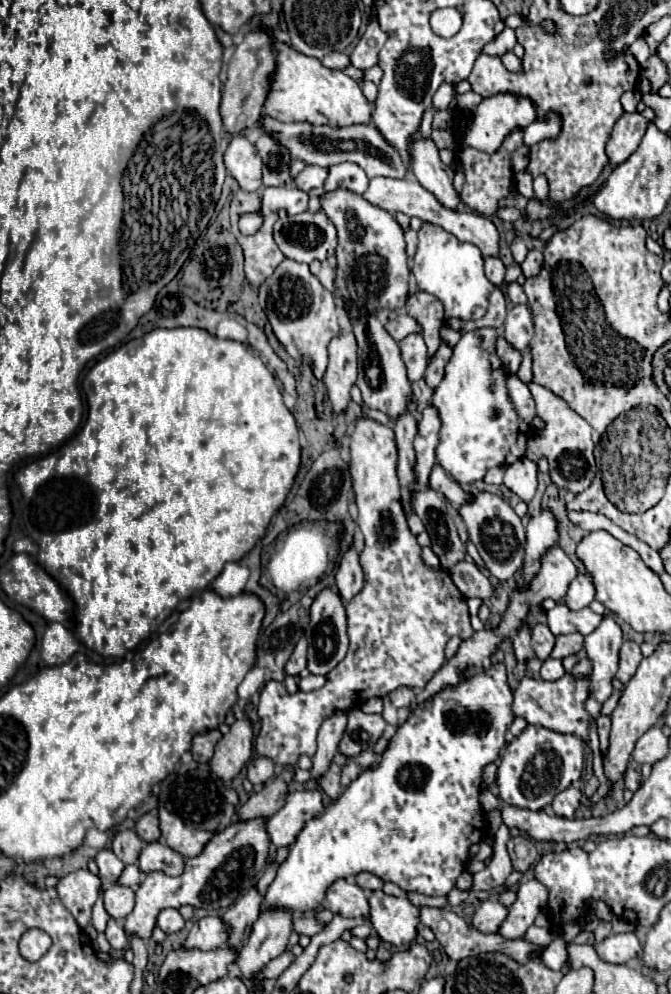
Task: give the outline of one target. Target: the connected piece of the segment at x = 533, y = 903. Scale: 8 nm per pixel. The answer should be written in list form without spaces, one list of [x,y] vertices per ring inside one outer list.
[[[529,880],[519,884],[517,900],[507,908],[507,918],[501,922],[497,934],[507,940],[521,938],[527,928],[533,924],[537,914],[545,908],[547,902],[547,888],[537,880]]]

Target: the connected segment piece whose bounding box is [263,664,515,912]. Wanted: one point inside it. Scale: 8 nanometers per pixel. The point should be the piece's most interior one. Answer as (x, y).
(411, 821)

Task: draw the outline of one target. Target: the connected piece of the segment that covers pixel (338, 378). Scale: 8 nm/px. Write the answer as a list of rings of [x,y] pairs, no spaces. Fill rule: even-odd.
[[[337,336],[329,344],[329,366],[323,376],[333,412],[341,414],[349,404],[349,390],[357,378],[357,346],[355,336]]]

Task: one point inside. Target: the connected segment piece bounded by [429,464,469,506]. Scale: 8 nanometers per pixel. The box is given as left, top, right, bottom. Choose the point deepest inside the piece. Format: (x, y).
(440, 481)

